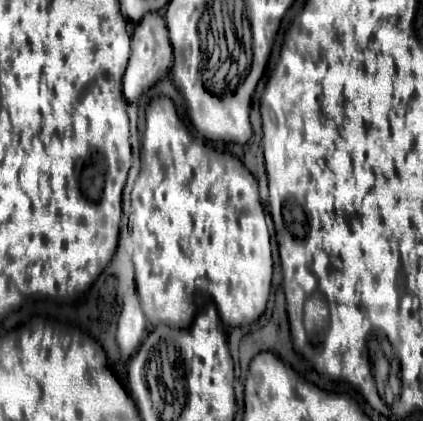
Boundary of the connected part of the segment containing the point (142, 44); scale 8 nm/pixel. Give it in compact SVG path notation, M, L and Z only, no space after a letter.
M151 12L151 16L143 16L139 24L133 24L131 32L131 56L123 76L123 94L129 102L137 100L149 86L153 86L159 78L163 78L173 64L173 48L167 36L167 24L163 24L163 16L159 12Z

